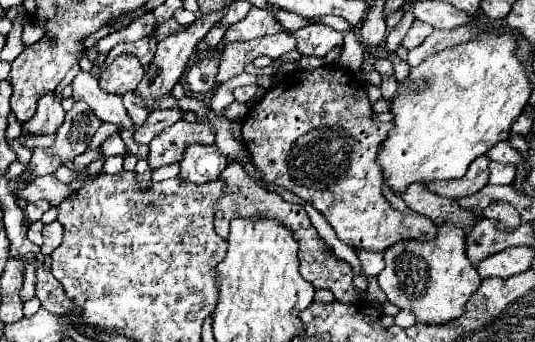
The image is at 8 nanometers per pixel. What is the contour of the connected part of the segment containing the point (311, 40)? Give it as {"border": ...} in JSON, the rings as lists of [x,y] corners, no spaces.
{"border":[[[308,24],[306,28],[292,32],[292,36],[296,38],[296,50],[302,56],[326,56],[326,52],[342,44],[342,32],[322,24]]]}

